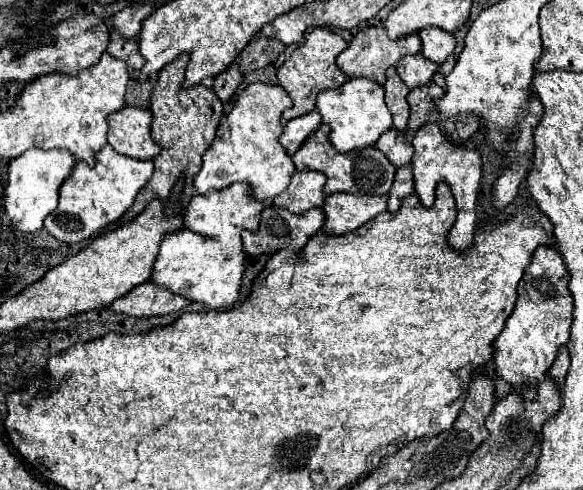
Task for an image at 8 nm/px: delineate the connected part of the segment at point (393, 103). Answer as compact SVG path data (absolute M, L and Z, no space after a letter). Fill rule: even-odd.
M393 66L387 70L387 82L385 82L383 90L385 90L385 104L393 114L393 128L397 132L405 132L407 130L407 118L409 118L409 104L407 104L409 88L397 76Z

